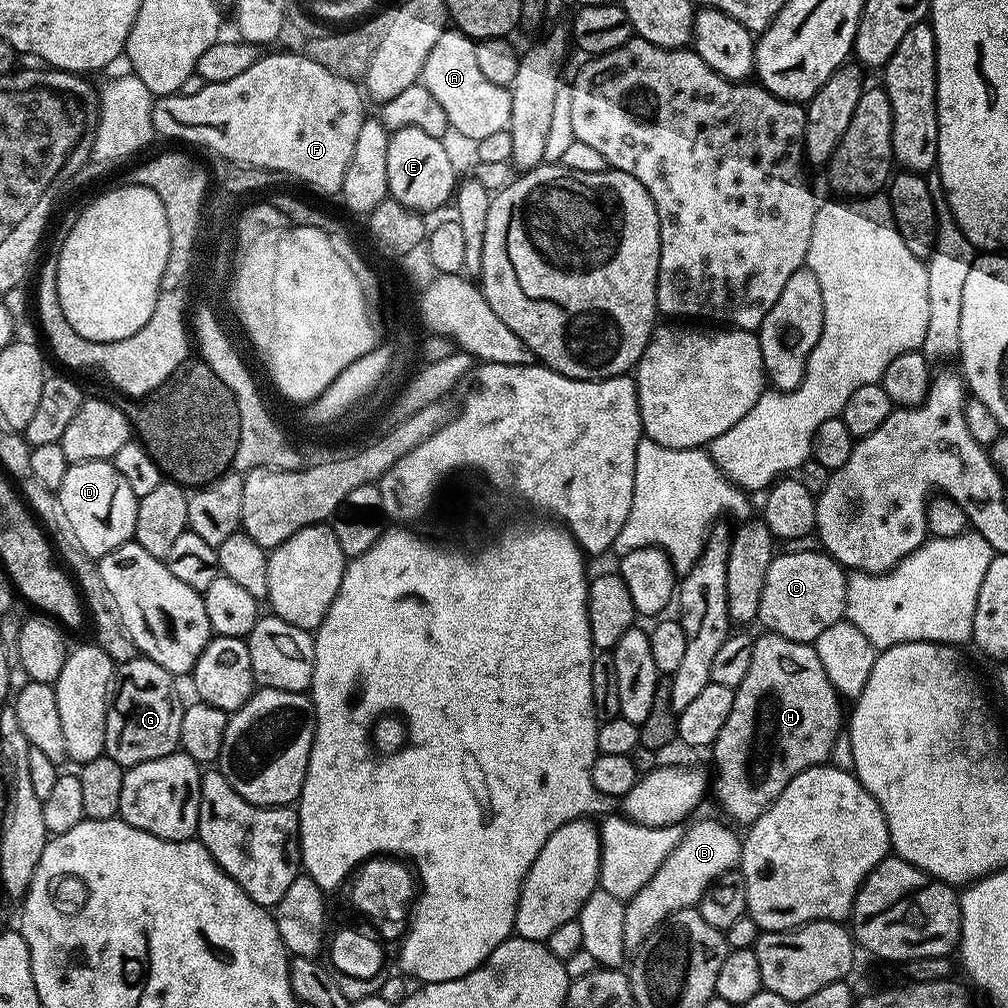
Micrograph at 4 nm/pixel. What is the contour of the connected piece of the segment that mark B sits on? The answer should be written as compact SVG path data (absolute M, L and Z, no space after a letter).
M700 820L697 824L691 824L687 825L678 844L656 867L647 884L625 903L622 922L625 949L635 950L642 947L646 938L650 938L652 931L660 927L670 913L699 905L707 888L723 872L731 872L739 865L742 840L727 828L727 823L724 825L716 820Z

